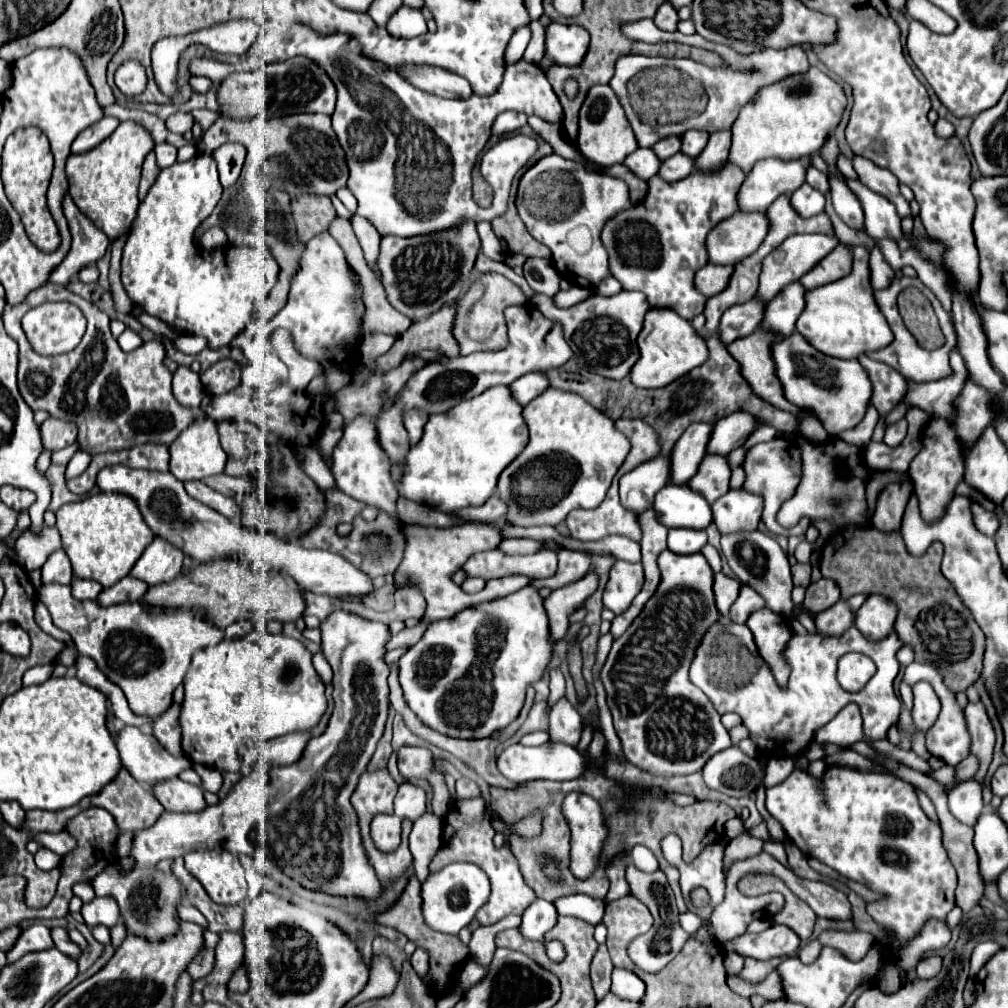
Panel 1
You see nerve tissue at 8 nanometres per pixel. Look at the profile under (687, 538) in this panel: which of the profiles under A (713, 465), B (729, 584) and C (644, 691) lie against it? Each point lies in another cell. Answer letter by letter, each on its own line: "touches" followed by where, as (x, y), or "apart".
A: apart
B: apart
C: touches (681, 554)

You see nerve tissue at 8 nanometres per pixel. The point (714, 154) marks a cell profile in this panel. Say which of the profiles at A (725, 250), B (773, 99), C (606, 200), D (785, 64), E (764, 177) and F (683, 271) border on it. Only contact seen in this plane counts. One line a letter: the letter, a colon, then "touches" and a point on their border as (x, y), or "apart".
A: apart
B: touches (730, 145)
C: apart
D: touches (720, 129)
E: apart
F: touches (714, 169)

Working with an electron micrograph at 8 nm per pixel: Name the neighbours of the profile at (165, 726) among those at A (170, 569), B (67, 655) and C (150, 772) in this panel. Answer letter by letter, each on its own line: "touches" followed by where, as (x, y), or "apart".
A: apart
B: touches (164, 711)
C: touches (164, 747)

